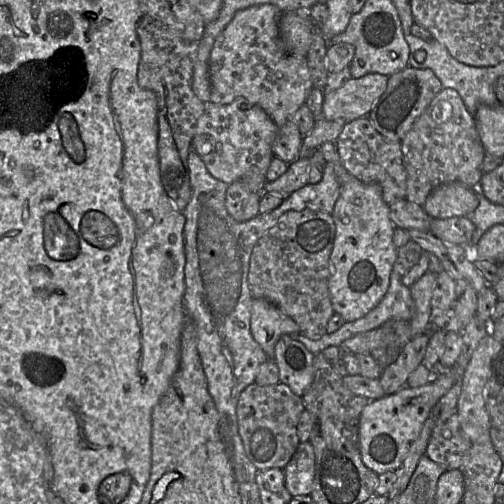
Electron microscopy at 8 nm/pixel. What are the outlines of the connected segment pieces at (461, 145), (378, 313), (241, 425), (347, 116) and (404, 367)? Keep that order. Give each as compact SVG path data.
M443 88L414 122L403 138L401 151L406 171L406 199L422 206L436 187L461 182L468 187L480 183L486 154L476 129L474 115L466 108L457 91Z
M391 272L387 292L365 316L352 322L345 322L337 331L326 333L319 339L311 339L301 333L293 334L293 338L304 344L313 354L318 354L327 347L340 346L345 340L373 330L387 321L410 321L415 314L415 304L410 288L401 280L400 275Z
M282 382L268 386L253 383L241 392L236 407L238 433L247 457L258 471L284 469L290 462L300 443L297 423L303 410L302 398Z
M378 73L350 78L341 87L324 94L322 117L328 121L352 120L368 114L386 91L389 77Z
M430 333L413 337L403 348L395 362L382 369L380 384L386 395L403 388L409 375L420 365L430 339Z

